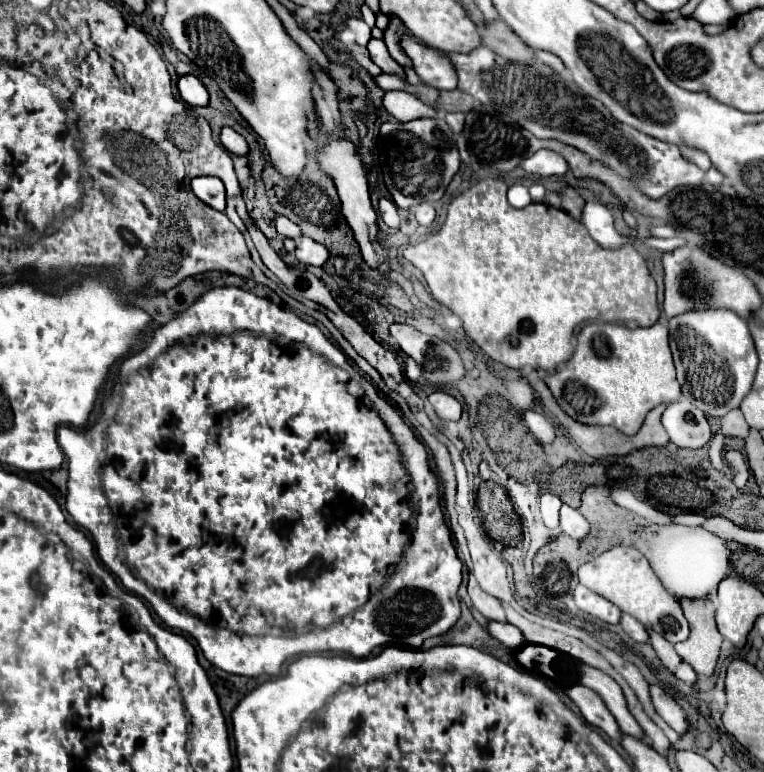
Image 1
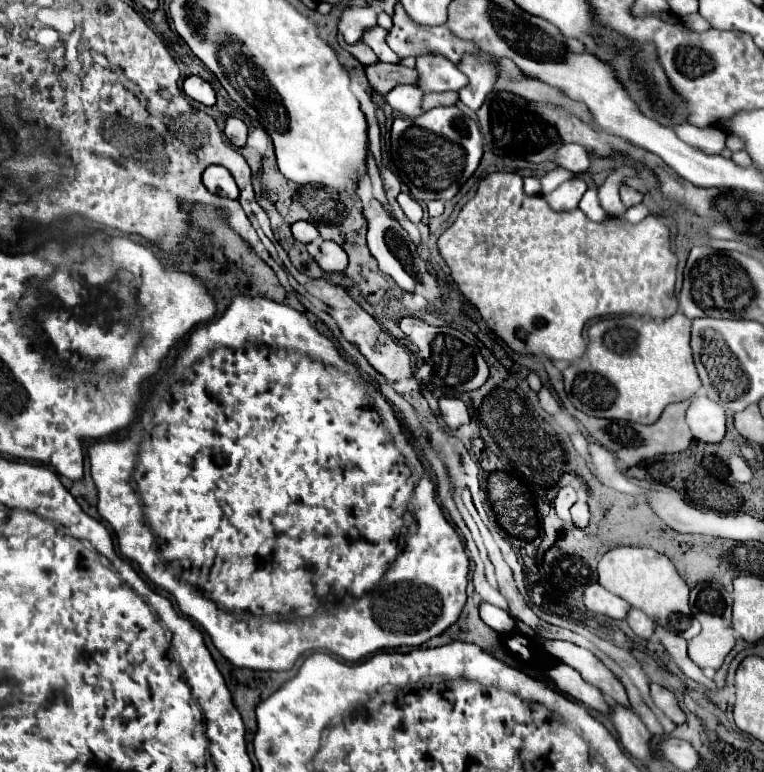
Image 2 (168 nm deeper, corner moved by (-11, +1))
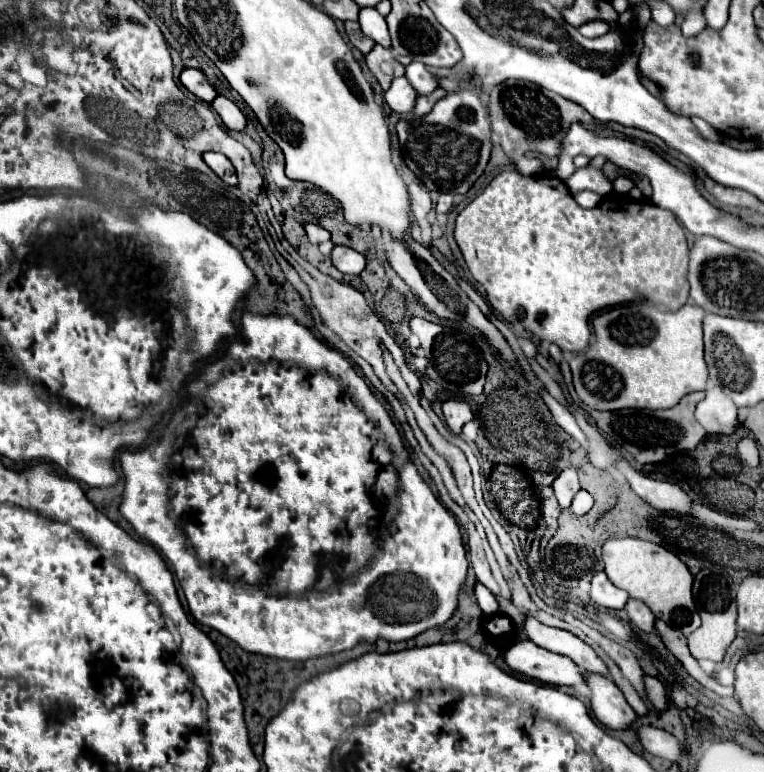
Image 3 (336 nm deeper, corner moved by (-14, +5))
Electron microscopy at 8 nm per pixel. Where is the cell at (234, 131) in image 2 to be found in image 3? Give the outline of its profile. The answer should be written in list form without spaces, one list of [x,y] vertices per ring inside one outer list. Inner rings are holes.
[[[219,95],[219,97],[215,97],[215,101],[213,101],[211,105],[213,105],[213,109],[219,113],[223,125],[225,125],[229,131],[243,131],[243,129],[245,129],[247,121],[245,121],[243,113],[239,111],[239,107],[237,107],[233,101],[229,101],[229,99],[225,99],[225,97]]]

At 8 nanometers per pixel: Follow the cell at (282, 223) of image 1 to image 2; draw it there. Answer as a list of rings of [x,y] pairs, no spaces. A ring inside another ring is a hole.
[[[298,221],[298,223],[294,223],[292,225],[292,233],[294,233],[294,237],[300,241],[300,243],[312,243],[312,241],[316,241],[316,239],[320,239],[320,233],[318,233],[318,229],[312,225],[312,223],[308,223],[308,221]]]

